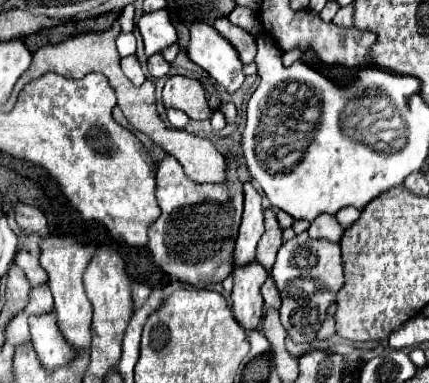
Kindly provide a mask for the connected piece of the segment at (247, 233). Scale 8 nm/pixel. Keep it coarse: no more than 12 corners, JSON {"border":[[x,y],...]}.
{"border":[[245,189],[245,211],[233,249],[233,265],[255,261],[263,235],[261,195]]}

